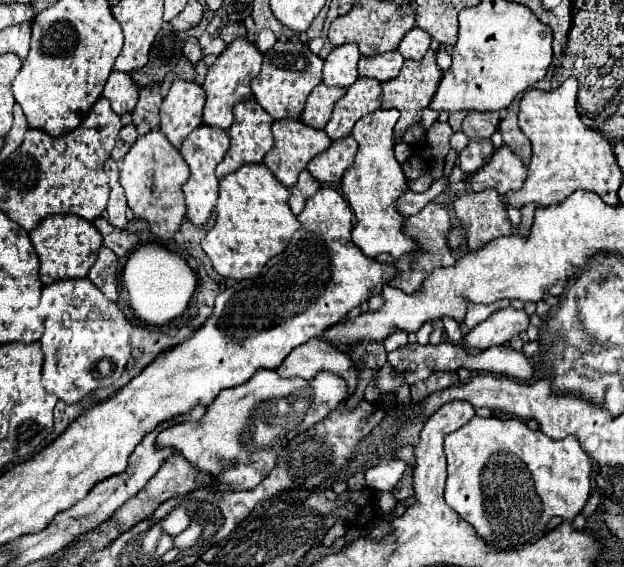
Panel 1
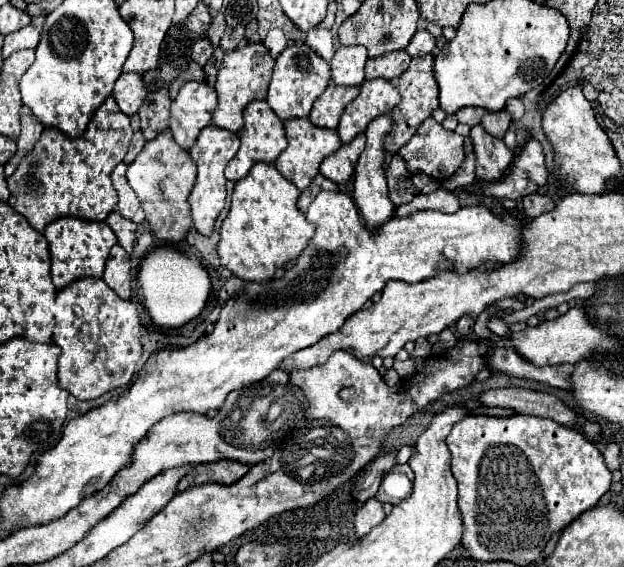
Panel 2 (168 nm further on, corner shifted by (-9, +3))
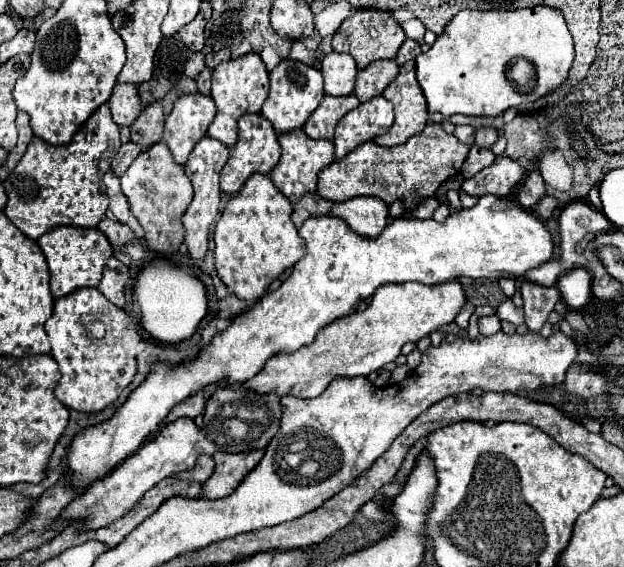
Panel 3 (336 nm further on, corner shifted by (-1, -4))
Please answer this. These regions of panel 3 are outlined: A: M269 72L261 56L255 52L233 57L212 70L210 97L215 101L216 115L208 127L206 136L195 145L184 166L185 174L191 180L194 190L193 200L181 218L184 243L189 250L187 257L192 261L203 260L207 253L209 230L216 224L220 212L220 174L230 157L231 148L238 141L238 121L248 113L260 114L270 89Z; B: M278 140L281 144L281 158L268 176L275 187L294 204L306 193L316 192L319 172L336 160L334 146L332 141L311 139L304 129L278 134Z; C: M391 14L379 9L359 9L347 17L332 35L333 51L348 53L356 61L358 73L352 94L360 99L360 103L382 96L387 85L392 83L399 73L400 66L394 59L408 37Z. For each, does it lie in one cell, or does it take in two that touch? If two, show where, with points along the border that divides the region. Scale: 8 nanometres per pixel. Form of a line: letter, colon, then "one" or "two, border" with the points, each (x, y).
A: two, border (206, 136), (208, 135), (219, 140), (230, 149)
B: one
C: two, border (393, 60), (374, 60), (358, 70)

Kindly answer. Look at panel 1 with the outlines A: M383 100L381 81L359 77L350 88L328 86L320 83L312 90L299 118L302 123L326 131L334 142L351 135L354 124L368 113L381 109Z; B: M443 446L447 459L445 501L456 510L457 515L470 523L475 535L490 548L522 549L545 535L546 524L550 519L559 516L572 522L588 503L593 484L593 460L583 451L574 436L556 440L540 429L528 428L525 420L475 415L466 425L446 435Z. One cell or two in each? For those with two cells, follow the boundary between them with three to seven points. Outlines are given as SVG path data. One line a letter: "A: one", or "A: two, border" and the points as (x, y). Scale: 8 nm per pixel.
A: two, border (347, 88), (334, 104), (331, 117), (325, 124), (324, 129)
B: one

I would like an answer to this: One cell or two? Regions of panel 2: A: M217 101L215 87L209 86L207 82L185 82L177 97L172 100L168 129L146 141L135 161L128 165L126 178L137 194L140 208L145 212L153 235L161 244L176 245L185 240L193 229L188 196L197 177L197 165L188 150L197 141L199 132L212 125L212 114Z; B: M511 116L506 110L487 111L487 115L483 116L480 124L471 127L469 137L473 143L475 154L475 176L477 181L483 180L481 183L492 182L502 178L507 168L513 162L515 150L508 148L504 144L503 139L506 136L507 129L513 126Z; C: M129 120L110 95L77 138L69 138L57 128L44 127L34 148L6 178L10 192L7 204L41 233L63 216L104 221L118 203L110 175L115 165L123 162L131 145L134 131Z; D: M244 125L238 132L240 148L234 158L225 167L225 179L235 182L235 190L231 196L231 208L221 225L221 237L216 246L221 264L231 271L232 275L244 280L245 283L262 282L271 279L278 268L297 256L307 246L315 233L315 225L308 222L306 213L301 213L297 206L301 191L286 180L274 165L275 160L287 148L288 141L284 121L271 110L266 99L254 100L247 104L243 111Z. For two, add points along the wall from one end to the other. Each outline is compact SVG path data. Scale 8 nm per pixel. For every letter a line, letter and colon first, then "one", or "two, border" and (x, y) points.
A: two, border (168, 129), (172, 137), (187, 151)
B: two, border (480, 124), (495, 138), (501, 139)
C: one
D: two, border (273, 163), (259, 161), (243, 177), (235, 182)

